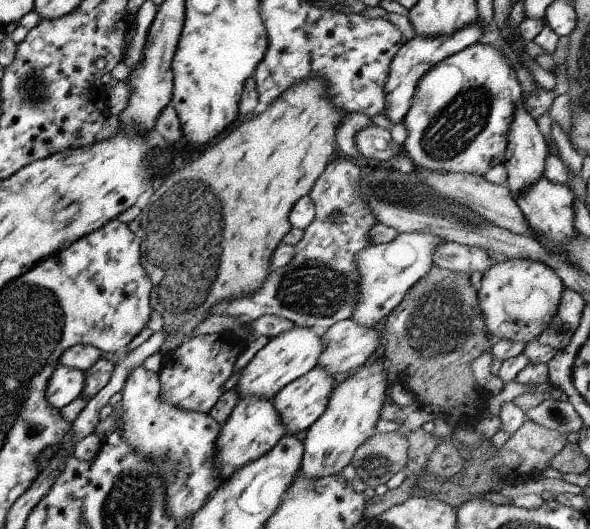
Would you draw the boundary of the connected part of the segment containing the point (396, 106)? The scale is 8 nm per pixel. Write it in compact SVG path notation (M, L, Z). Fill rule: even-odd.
M477 21L475 24L469 24L461 30L457 30L451 36L433 36L433 38L414 36L411 41L407 41L401 46L393 57L391 68L389 68L389 76L387 76L387 82L385 82L385 106L387 106L387 110L385 110L383 116L389 120L392 128L395 127L395 124L403 123L405 114L411 108L417 84L424 77L424 74L427 74L429 69L432 69L444 58L449 58L449 56L463 50L465 47L477 43L481 36L483 36L483 26L481 26L481 22Z

